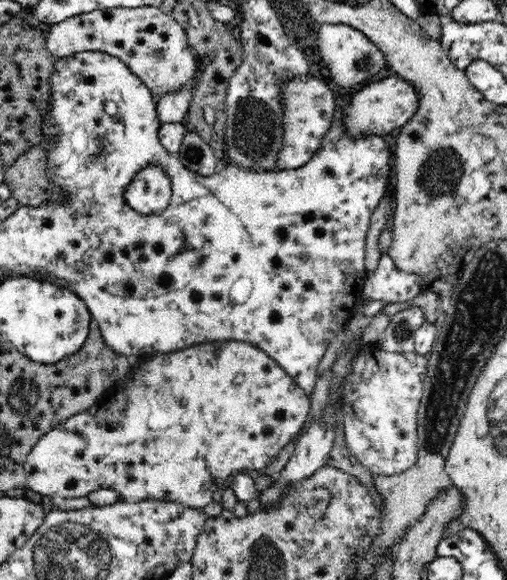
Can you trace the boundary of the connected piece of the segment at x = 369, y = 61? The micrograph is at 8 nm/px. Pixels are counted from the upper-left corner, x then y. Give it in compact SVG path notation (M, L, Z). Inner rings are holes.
M320 24L316 36L321 57L333 73L333 79L341 87L351 87L355 83L367 81L385 67L385 56L381 55L381 50L361 30L351 27L350 24Z

